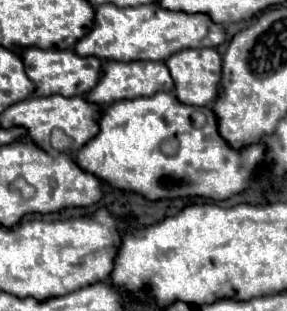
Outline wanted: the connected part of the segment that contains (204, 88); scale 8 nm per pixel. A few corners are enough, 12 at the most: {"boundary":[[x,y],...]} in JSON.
{"boundary":[[186,49],[166,61],[176,97],[206,107],[220,95],[222,57]]}

